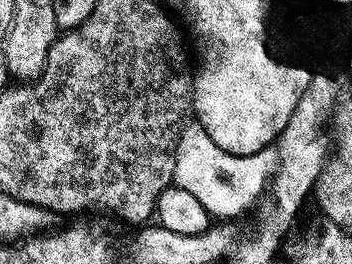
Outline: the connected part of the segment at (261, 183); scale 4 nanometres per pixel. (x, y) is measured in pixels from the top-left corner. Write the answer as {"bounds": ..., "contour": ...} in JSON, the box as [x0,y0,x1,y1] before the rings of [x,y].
{"bounds":[176,123,278,219],"contour":[[[194,123],[182,135],[176,159],[177,188],[196,195],[202,206],[218,219],[230,219],[233,213],[246,213],[250,204],[261,202],[264,194],[272,184],[272,178],[278,168],[278,150],[271,147],[263,153],[251,157],[234,157],[225,153],[204,131],[202,126]]]}

